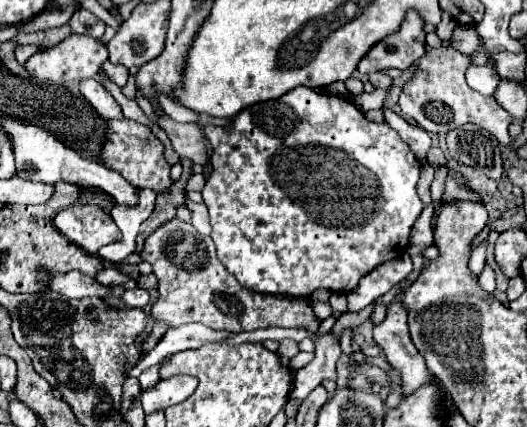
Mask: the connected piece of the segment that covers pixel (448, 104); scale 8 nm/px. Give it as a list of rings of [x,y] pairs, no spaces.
[[[427,48],[425,56],[417,62],[417,70],[411,80],[405,84],[399,106],[401,110],[411,116],[423,130],[433,134],[447,134],[453,128],[463,124],[475,124],[487,132],[491,132],[499,146],[509,146],[509,124],[511,114],[503,112],[503,108],[495,102],[493,96],[483,96],[467,86],[465,70],[469,68],[467,56],[453,50],[453,48]]]

